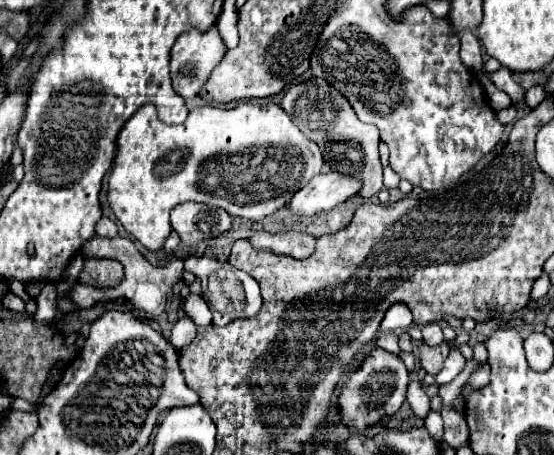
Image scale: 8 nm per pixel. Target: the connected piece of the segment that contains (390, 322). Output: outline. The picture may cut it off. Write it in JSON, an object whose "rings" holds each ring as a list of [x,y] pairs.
{"rings":[[[396,303],[386,311],[386,315],[380,323],[380,331],[390,333],[390,331],[398,331],[398,329],[408,329],[410,325],[412,325],[412,313],[408,311],[408,305]]]}

